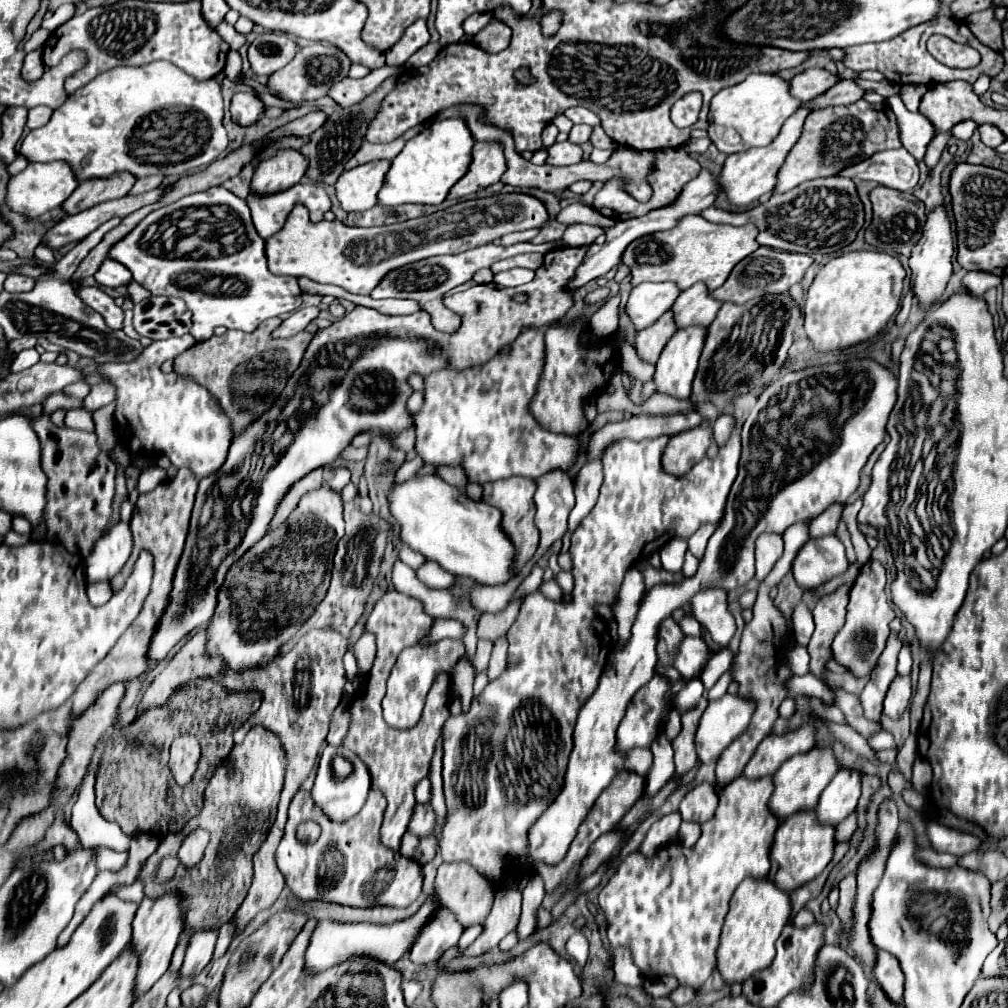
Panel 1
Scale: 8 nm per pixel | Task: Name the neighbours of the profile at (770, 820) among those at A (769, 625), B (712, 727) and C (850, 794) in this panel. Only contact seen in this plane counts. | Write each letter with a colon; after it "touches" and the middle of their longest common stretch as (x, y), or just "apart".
A: touches (729, 784)
B: apart
C: apart

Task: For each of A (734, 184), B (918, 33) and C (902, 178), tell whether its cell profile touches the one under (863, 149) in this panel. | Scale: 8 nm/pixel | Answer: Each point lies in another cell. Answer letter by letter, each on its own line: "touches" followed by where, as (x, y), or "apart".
A: touches (792, 149)
B: apart
C: touches (867, 158)

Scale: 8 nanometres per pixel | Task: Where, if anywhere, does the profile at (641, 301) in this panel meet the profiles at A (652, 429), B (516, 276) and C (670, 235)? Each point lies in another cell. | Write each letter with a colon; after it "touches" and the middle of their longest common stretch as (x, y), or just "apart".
A: apart
B: apart
C: touches (660, 281)

